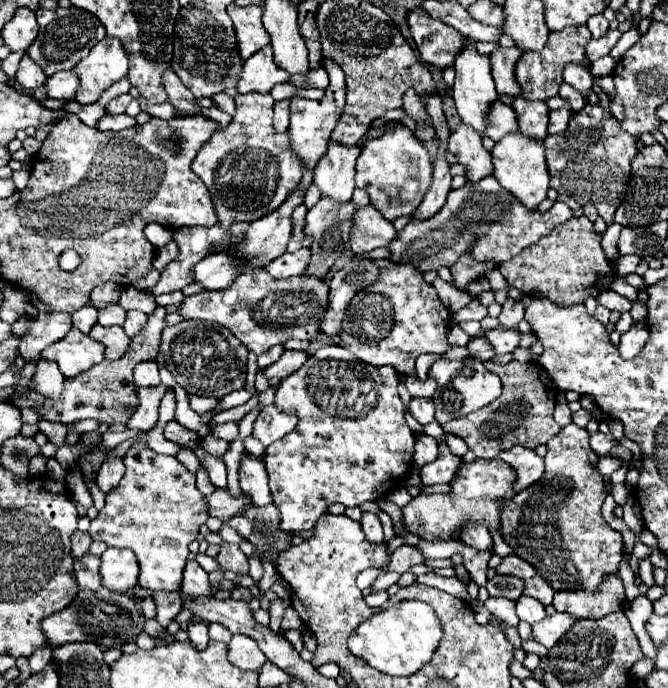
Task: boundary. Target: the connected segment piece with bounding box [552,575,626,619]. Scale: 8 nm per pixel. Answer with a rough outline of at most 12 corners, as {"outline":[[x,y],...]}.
{"outline":[[610,575],[596,593],[562,591],[554,609],[576,619],[600,619],[626,605],[624,585]]}

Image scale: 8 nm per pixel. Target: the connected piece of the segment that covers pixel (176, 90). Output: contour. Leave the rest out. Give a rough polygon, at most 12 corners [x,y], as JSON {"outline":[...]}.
{"outline":[[172,69],[162,75],[168,101],[174,107],[200,113],[194,95]]}

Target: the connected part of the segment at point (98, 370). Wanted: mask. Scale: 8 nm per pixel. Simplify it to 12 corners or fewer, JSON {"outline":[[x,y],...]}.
{"outline":[[166,307],[118,361],[66,379],[58,399],[14,397],[48,421],[126,423],[136,407],[132,369],[158,355]]}

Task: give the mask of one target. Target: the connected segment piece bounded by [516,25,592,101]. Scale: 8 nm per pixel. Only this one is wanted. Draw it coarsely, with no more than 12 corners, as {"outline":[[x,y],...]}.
{"outline":[[586,25],[552,31],[516,65],[524,99],[558,95],[568,61],[586,65]]}

